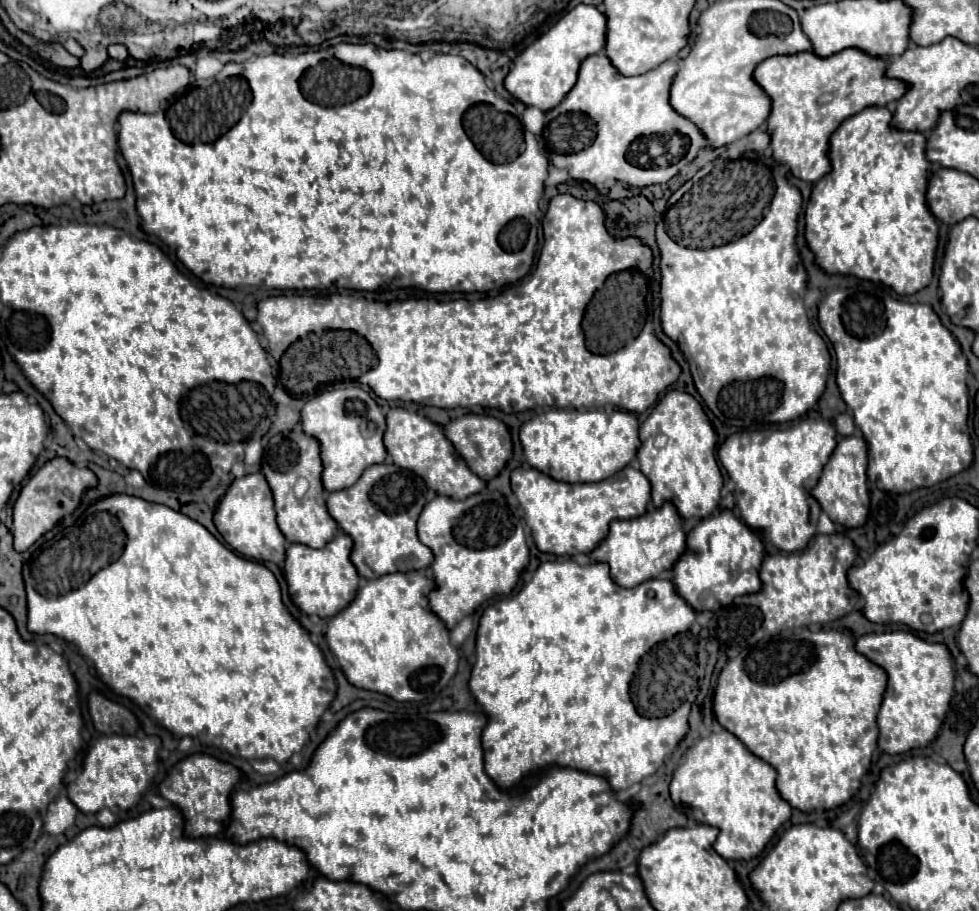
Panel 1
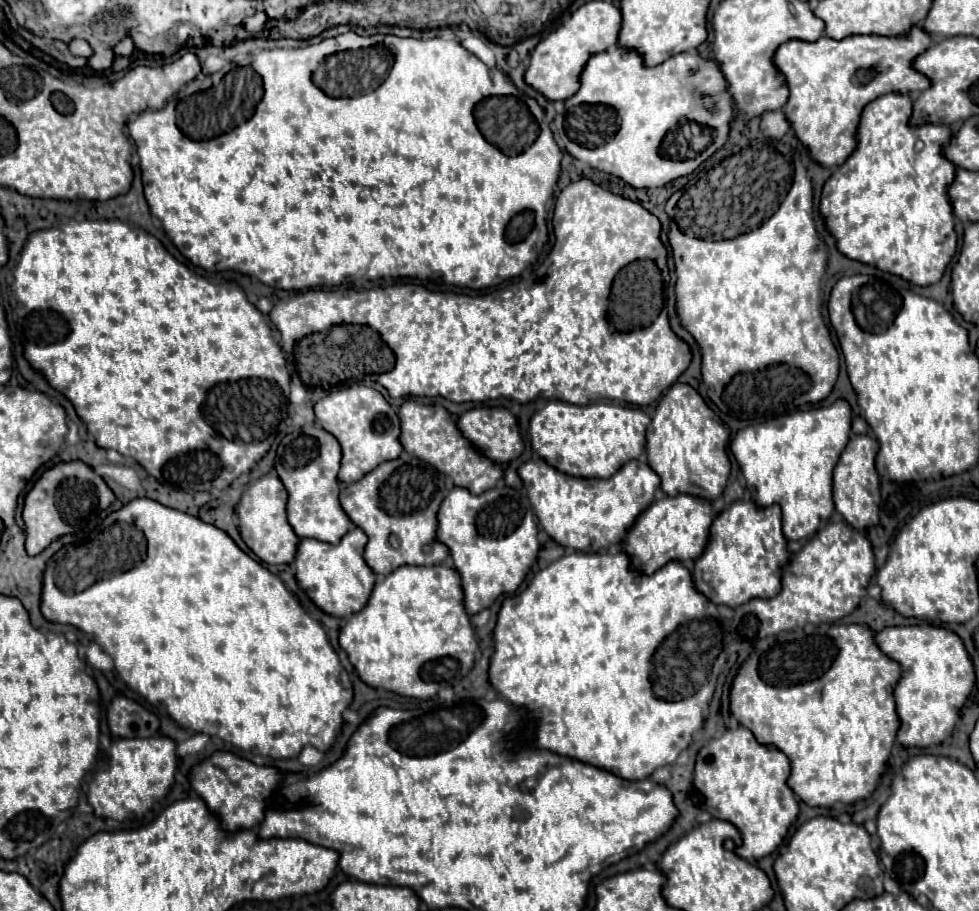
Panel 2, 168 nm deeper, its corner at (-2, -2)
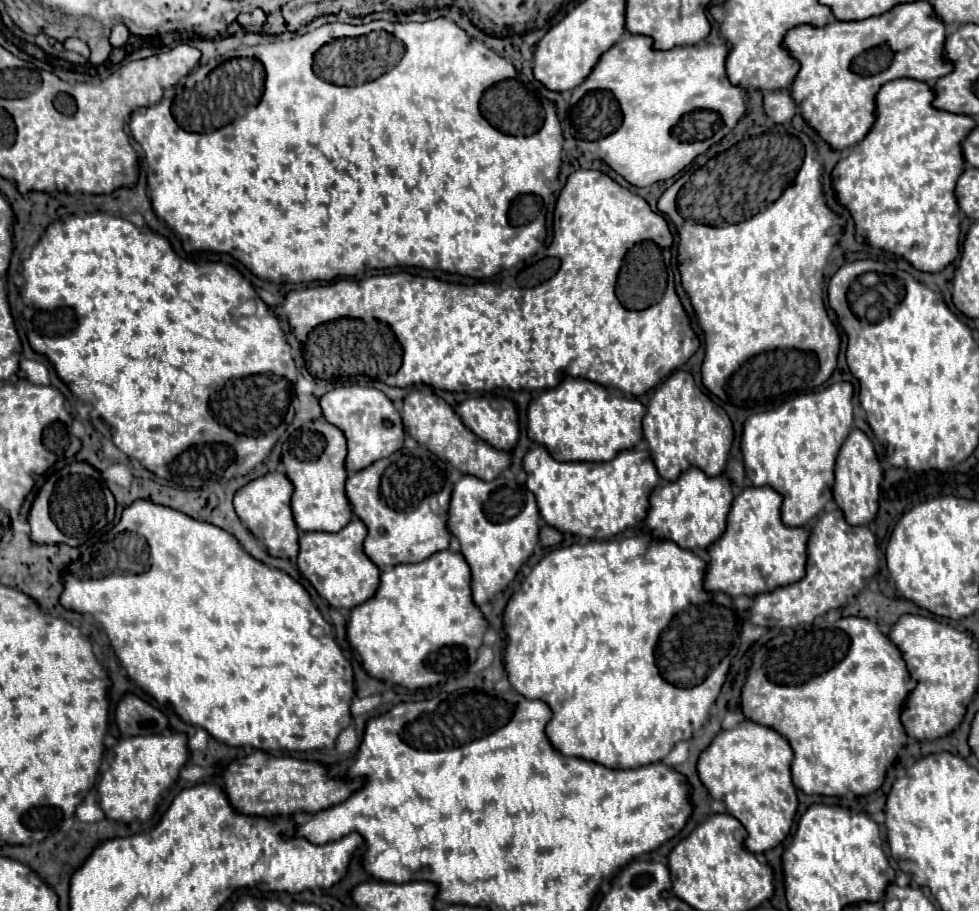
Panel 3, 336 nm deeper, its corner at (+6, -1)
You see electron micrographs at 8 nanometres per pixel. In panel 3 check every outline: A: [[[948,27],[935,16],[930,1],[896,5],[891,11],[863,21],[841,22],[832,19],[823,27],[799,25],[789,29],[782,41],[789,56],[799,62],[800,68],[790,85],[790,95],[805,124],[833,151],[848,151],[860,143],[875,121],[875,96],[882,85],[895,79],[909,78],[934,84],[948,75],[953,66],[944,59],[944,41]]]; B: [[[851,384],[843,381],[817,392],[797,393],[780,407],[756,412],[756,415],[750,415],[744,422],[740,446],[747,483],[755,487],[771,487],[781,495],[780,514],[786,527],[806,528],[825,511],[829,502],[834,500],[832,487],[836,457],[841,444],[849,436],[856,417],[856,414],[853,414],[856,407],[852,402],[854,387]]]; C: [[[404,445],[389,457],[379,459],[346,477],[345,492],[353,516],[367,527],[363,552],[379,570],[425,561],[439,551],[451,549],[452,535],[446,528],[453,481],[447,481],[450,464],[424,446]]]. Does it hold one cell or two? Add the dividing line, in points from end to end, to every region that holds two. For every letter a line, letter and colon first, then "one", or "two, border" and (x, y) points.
A: one
B: one
C: one

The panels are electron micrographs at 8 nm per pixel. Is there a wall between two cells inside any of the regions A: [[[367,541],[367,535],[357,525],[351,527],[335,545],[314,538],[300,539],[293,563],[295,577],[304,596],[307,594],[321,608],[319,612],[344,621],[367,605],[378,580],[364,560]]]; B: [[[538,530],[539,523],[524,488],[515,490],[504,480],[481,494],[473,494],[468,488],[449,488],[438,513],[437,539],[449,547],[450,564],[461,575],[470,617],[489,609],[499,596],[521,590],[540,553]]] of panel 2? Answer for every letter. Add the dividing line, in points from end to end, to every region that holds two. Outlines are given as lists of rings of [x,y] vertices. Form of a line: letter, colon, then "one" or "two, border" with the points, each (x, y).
A: one
B: one

